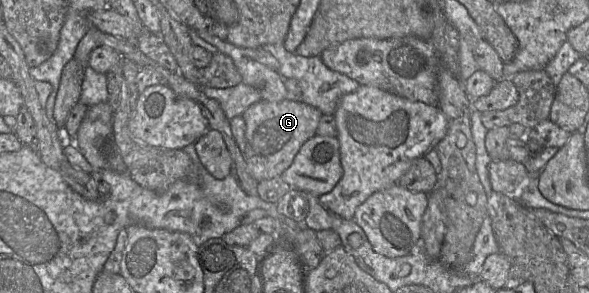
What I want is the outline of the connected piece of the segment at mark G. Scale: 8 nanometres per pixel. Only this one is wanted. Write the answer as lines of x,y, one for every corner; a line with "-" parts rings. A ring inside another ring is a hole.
260,100
249,106
242,114
246,124
246,146
242,154
249,174
258,182
281,176
301,146
317,134
322,115
319,109
293,100

